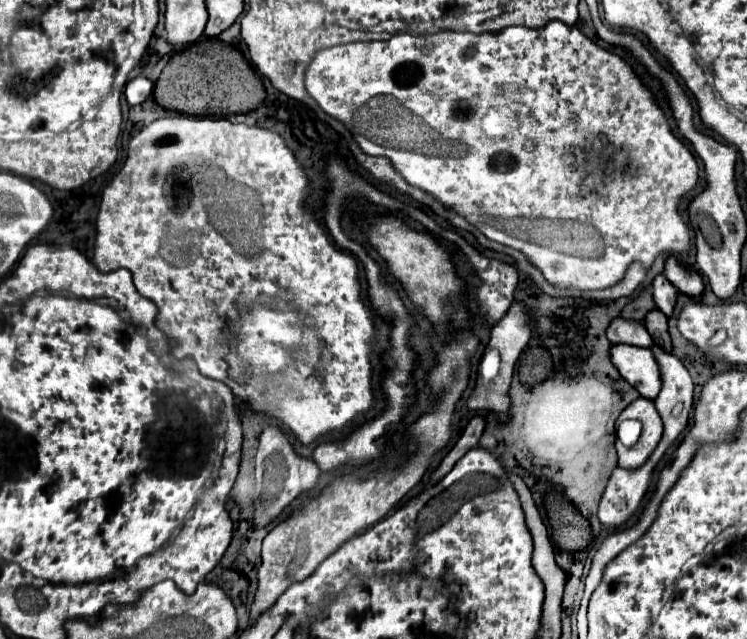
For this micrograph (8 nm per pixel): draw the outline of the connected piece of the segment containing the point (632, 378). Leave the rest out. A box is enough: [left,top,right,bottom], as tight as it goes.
[611,345,661,401]

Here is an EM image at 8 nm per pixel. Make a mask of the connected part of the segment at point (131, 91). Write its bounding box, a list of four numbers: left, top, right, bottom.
[125,77,153,105]

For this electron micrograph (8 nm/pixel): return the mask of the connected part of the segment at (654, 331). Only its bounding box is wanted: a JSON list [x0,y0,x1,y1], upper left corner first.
[645,309,671,353]

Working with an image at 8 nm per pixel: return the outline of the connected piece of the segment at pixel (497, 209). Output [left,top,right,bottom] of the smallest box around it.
[305,19,699,291]

